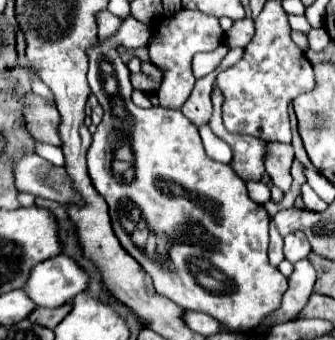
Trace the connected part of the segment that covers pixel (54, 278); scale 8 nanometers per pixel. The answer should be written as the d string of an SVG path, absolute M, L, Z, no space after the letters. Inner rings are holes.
M60 254L36 264L22 290L36 306L58 308L80 294L86 284L88 274L74 260Z

